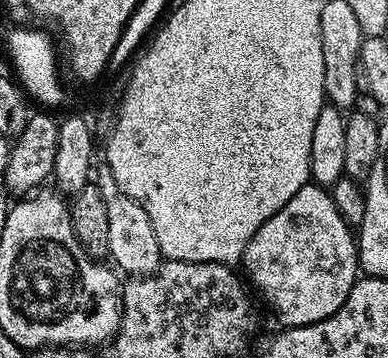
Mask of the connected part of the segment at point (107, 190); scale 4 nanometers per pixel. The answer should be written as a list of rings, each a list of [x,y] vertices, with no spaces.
[[[105,165],[99,166],[96,171],[96,184],[103,194],[104,203],[108,209],[109,222],[109,242],[108,255],[112,260],[113,266],[119,272],[125,273],[130,277],[141,277],[152,275],[164,262],[164,256],[160,249],[160,241],[156,241],[156,229],[152,229],[152,221],[148,221],[148,213],[128,193],[116,185],[116,177],[112,177],[112,169]]]

